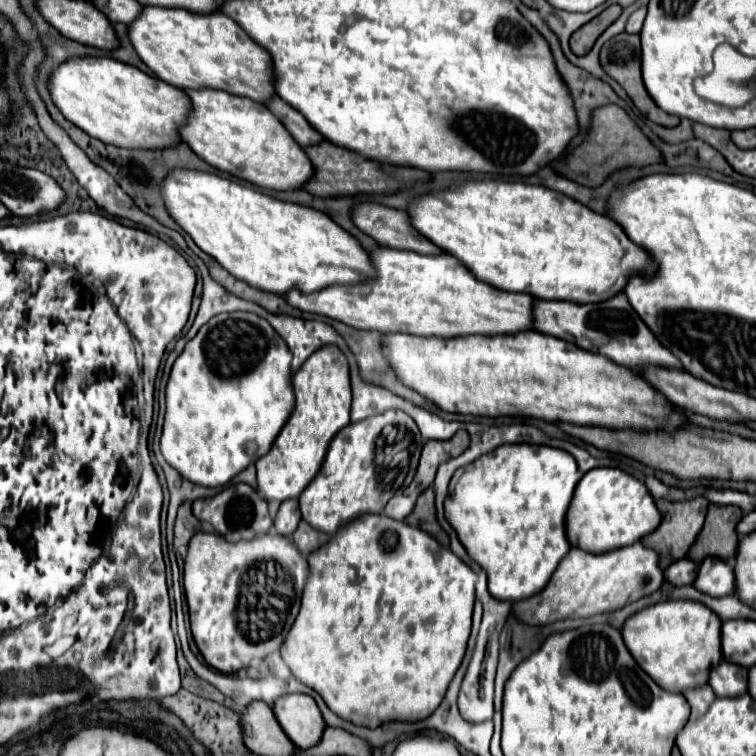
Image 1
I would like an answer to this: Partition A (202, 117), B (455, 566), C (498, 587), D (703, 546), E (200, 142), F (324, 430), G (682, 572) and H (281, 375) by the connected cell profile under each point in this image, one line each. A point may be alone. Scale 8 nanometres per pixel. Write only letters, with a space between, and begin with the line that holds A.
A E
B
C
D
F
G
H

